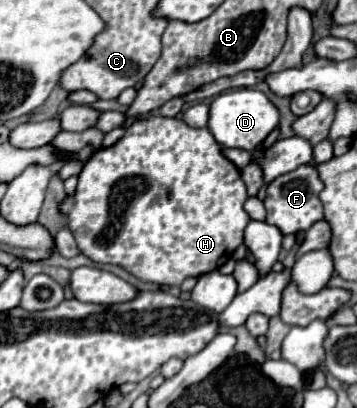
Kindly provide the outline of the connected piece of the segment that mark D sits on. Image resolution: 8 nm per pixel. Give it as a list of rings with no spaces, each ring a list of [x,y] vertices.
[[[237,88],[237,90],[227,90],[213,98],[207,126],[221,146],[241,148],[251,152],[263,144],[269,132],[277,128],[277,124],[279,124],[279,110],[263,92],[251,88]]]

